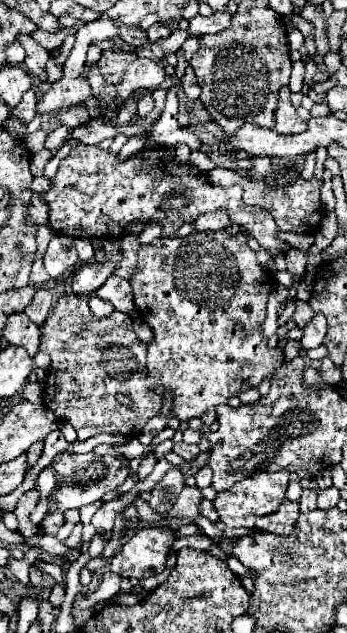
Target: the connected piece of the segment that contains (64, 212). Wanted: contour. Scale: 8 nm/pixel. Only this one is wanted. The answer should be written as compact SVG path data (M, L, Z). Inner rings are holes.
M79 145L69 153L69 159L61 161L51 183L53 187L43 195L49 203L49 227L69 237L115 239L125 233L125 225L135 221L159 221L163 223L163 237L173 237L183 223L193 223L201 213L227 209L231 221L237 223L243 233L253 235L263 249L291 249L289 243L277 237L279 227L271 213L243 203L243 189L239 185L229 189L213 187L203 171L173 163L165 147L139 151L135 157L121 161L117 155L99 147ZM173 195L187 197L189 205L179 213L161 213L159 207Z

